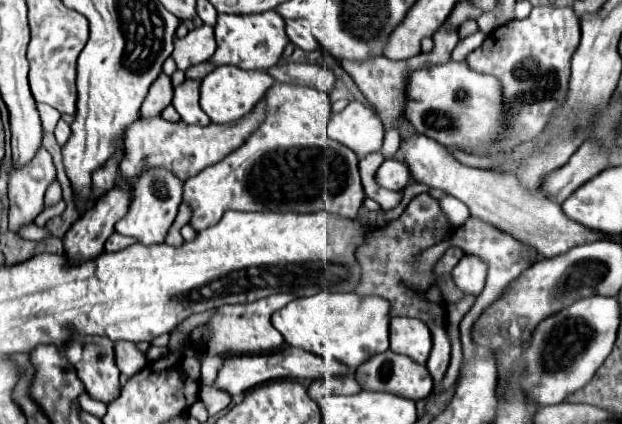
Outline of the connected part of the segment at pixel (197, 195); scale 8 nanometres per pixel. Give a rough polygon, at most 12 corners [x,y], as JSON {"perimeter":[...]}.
{"perimeter":[[275,81],[245,145],[185,181],[197,233],[229,209],[365,199],[327,93]]}

